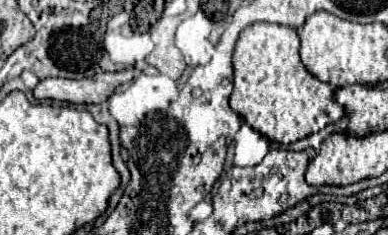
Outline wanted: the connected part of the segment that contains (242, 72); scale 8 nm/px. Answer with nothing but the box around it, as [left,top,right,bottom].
[230,24,344,144]

